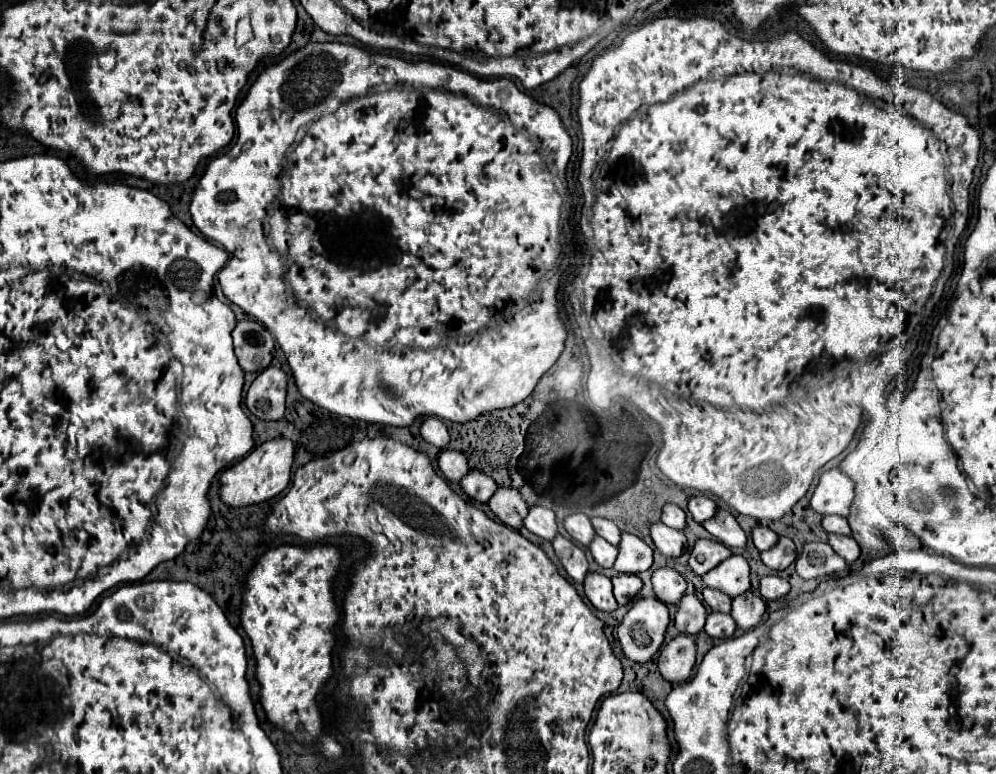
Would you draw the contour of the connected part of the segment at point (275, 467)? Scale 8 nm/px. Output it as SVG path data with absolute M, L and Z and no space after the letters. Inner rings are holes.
M272 439L250 451L248 457L228 467L220 477L222 501L230 507L244 507L268 501L280 495L290 483L290 467L294 463L294 443L290 439Z

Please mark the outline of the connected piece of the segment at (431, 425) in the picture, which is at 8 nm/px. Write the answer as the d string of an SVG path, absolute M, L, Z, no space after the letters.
M428 417L428 419L422 423L420 433L422 433L422 437L424 437L428 443L432 443L432 445L436 445L436 447L440 447L440 449L444 449L444 447L450 443L448 427L446 427L440 419L436 419L436 417Z

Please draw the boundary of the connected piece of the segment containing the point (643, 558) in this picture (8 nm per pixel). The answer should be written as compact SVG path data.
M622 533L614 569L618 573L642 573L652 565L652 549L636 535Z

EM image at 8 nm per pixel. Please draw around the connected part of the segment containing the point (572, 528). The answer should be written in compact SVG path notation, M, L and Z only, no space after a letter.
M576 513L576 515L566 517L566 519L564 519L564 527L566 527L566 531L570 533L570 537L576 539L576 541L578 541L580 545L584 545L584 547L588 547L590 541L596 537L590 519L588 519L584 513Z

